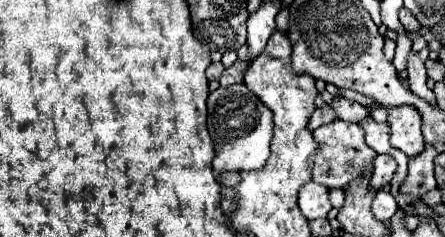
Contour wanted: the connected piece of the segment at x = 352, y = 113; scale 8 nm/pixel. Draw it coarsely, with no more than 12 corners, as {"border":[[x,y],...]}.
{"border":[[346,98],[330,106],[344,122],[360,124],[370,116],[368,108]]}

